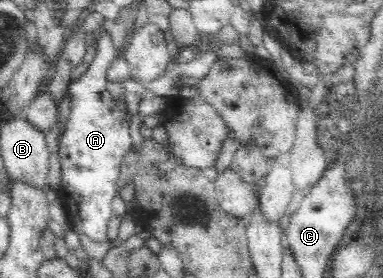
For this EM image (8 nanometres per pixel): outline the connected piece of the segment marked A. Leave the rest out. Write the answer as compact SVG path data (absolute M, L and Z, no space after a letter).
M100 20L96 28L96 54L88 70L70 82L65 95L70 100L70 114L58 144L60 157L60 187L58 197L69 223L94 242L107 240L107 222L112 218L112 200L118 195L116 184L122 161L132 150L130 121L124 119L122 109L114 103L106 88L106 70L116 58L113 37Z

